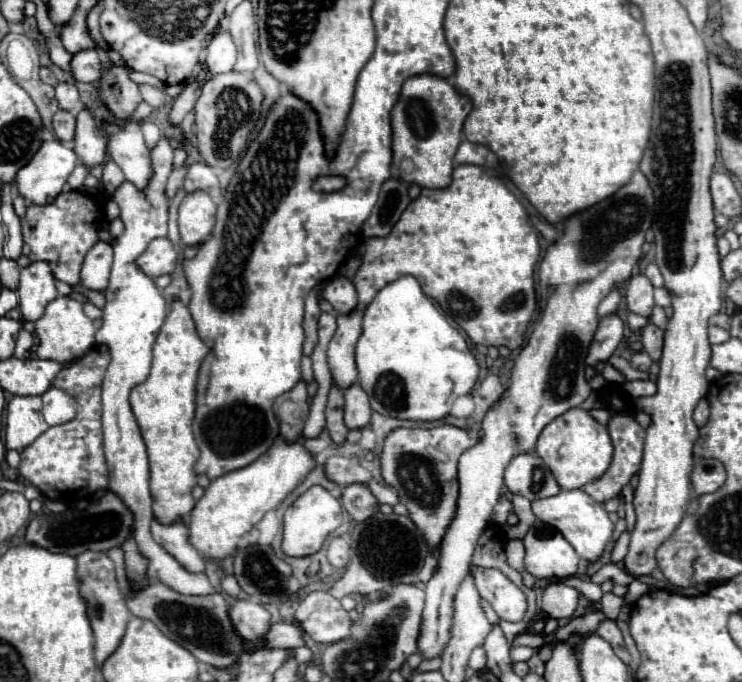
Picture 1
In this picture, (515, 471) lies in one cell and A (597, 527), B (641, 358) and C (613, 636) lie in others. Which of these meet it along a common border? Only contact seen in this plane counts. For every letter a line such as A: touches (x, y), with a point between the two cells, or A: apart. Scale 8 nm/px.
A: touches (545, 496)
B: apart
C: apart

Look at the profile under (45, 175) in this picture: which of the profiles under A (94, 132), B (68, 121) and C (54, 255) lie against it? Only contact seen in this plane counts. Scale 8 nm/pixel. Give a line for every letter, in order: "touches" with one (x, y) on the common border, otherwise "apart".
A: touches (75, 153)
B: touches (62, 140)
C: touches (48, 202)

